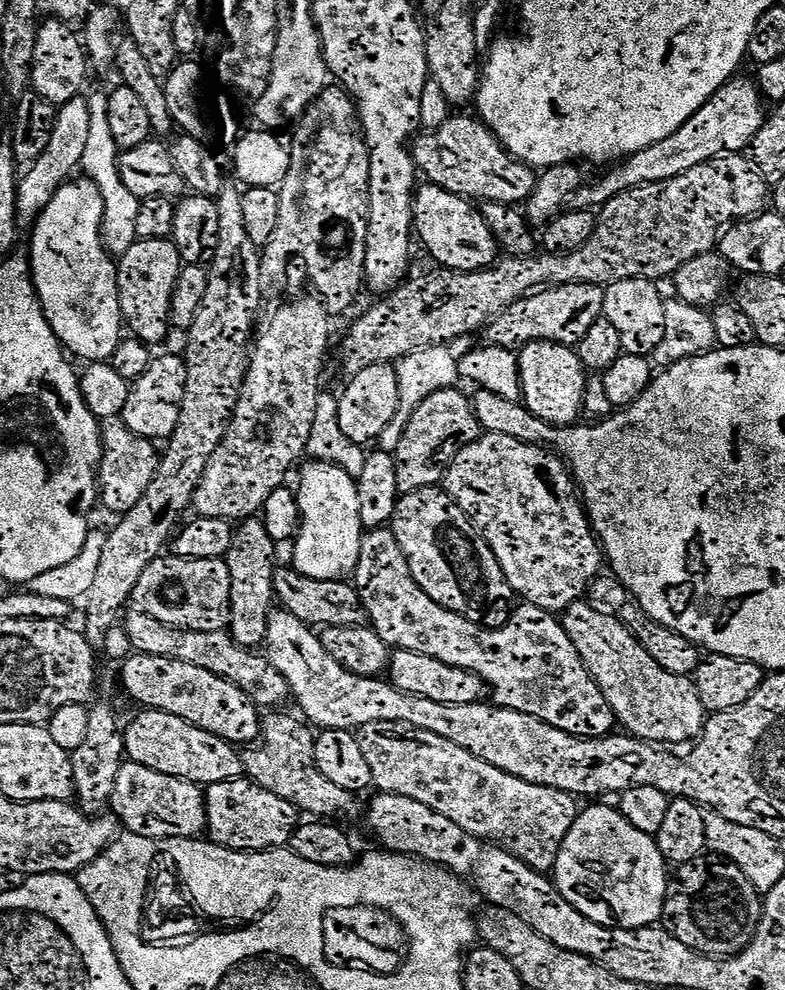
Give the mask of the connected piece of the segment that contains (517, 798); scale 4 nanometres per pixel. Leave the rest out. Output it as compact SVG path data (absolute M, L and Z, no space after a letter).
M383 723L374 724L363 729L359 742L362 754L366 756L367 762L370 762L372 784L380 787L381 793L414 798L414 802L422 802L422 806L430 806L430 810L450 818L450 822L462 826L462 830L477 836L479 840L485 842L512 840L512 844L510 843L512 855L529 864L535 872L548 874L555 869L562 842L568 831L572 829L572 823L576 821L578 815L577 801L572 794L534 785L510 773L504 773L497 766L475 757L462 746L447 741L438 734L411 726L385 727Z

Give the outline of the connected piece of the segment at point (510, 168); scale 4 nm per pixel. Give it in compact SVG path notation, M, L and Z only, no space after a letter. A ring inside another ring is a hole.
M449 115L447 122L441 128L435 129L431 134L424 134L420 141L417 139L414 144L414 157L417 169L428 175L427 179L438 187L455 196L462 196L472 202L504 203L513 206L520 206L531 198L535 190L537 173L529 168L527 164L521 164L519 160L513 160L505 152L496 136L488 129L483 120L472 116Z

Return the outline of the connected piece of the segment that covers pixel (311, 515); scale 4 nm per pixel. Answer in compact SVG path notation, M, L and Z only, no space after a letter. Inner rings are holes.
M318 459L307 462L300 468L302 474L296 500L304 515L304 525L292 552L291 567L306 579L347 581L360 567L366 539L359 483L348 475L347 469L336 463Z

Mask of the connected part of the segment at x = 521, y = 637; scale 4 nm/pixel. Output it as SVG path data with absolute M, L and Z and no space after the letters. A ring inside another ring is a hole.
M521 603L513 611L506 626L497 628L496 632L496 635L488 636L488 650L484 652L484 656L480 656L480 671L476 676L484 672L484 675L479 678L481 681L485 681L487 676L492 676L492 680L502 682L502 686L512 684L510 680L518 680L518 682L524 680L524 686L530 684L534 686L534 690L536 688L540 690L540 696L538 692L532 692L528 700L512 700L512 704L516 704L516 711L525 712L541 719L542 722L549 723L550 726L557 727L558 730L565 731L566 734L580 736L582 739L599 740L617 727L618 721L616 715L612 713L611 706L606 702L594 678L586 670L578 650L574 650L574 642L570 642L563 623L553 613L533 604Z

